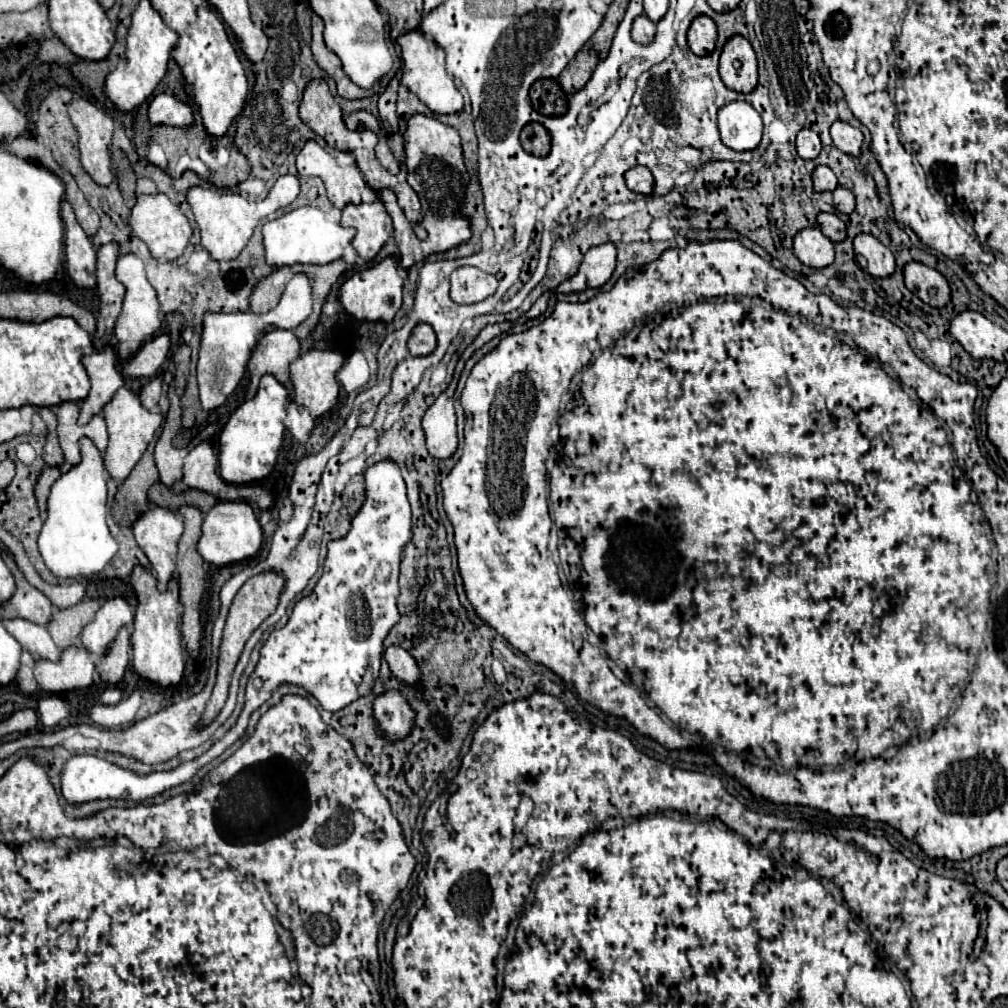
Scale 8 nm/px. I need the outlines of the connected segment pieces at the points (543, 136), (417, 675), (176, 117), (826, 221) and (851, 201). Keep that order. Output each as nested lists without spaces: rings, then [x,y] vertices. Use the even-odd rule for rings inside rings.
[[[529,122],[521,130],[521,144],[527,152],[531,152],[535,156],[545,156],[551,148],[551,138],[549,138],[549,132],[543,124]]]
[[[389,646],[385,650],[385,660],[389,664],[389,670],[397,680],[401,680],[407,686],[417,686],[421,680],[421,670],[417,660],[403,650],[401,646]]]
[[[157,94],[149,102],[147,116],[151,124],[165,124],[165,126],[189,126],[193,122],[191,108],[169,94]]]
[[[819,212],[819,216],[817,216],[817,226],[819,226],[819,230],[821,230],[831,242],[841,242],[841,240],[847,238],[845,224],[843,224],[835,214]]]
[[[835,188],[833,190],[833,208],[837,212],[845,212],[845,214],[851,214],[855,210],[855,196],[851,190],[847,188]]]

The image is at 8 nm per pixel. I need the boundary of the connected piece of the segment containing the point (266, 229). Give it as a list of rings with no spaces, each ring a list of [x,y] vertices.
[[[303,206],[275,220],[265,222],[261,228],[261,234],[263,234],[267,264],[273,268],[281,268],[281,266],[293,266],[293,264],[329,264],[341,258],[343,248],[351,244],[355,230],[343,228],[339,222],[331,220],[327,214],[323,214],[317,208]]]

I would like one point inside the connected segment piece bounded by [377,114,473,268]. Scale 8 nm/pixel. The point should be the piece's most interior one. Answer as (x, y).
(433, 153)

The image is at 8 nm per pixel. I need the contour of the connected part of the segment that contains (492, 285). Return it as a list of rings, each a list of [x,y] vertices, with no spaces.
[[[471,266],[457,268],[451,274],[449,296],[457,304],[475,304],[497,290],[497,278]]]

